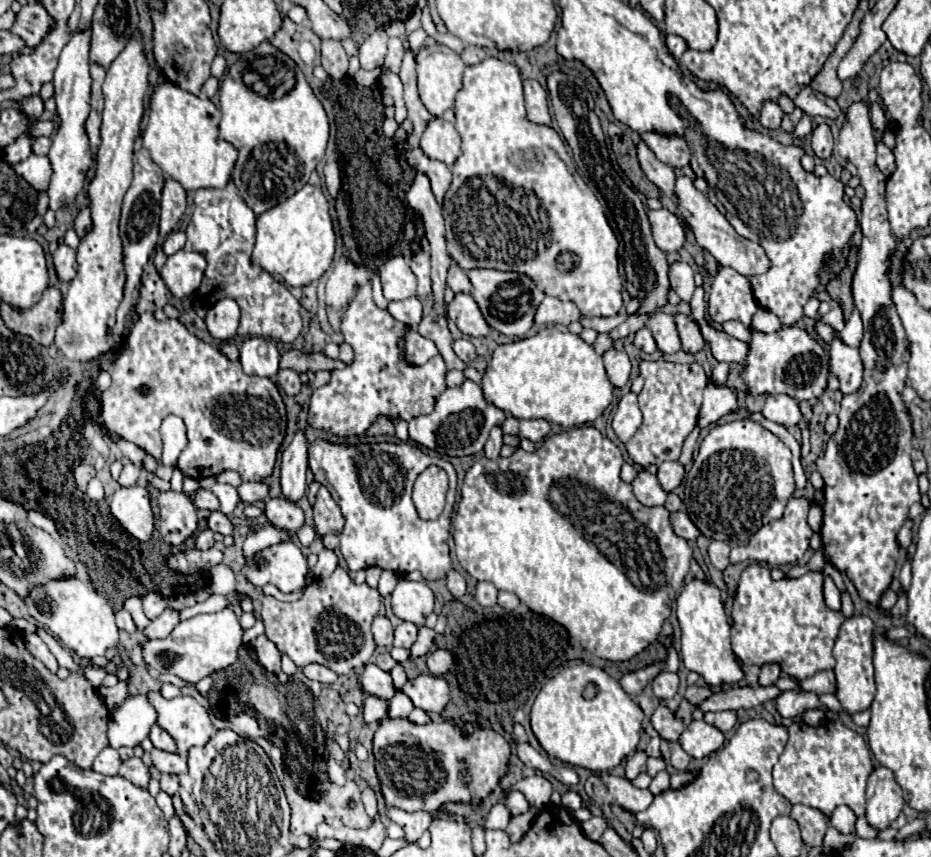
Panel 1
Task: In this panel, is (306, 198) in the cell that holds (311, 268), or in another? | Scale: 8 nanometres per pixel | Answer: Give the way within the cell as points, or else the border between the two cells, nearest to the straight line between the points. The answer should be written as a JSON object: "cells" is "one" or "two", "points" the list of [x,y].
{"cells":"one","points":[[304,233]]}

